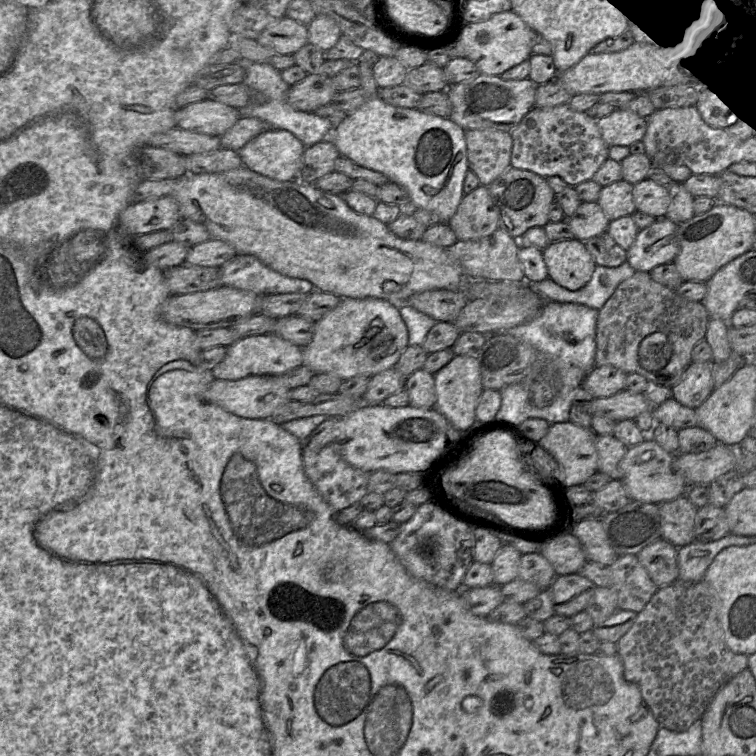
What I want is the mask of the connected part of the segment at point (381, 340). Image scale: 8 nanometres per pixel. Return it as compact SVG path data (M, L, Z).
M344 298L332 311L314 322L313 338L306 347L302 348L303 365L314 374L333 374L342 380L358 375L372 377L394 367L408 345L407 327L401 318L398 307L376 298Z

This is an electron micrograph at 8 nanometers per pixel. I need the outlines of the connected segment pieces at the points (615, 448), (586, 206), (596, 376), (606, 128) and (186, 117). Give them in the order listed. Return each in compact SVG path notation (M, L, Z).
M597 435L598 471L607 474L611 480L622 480L620 462L624 458L627 446L614 435Z
M581 202L571 217L566 217L573 238L587 240L607 231L610 220L598 202Z
M594 366L585 376L581 387L593 398L612 396L625 389L627 373L611 366Z
M615 108L609 115L598 120L602 138L609 146L630 146L642 140L648 120L627 108Z
M205 99L178 109L176 128L220 137L241 118L238 109L215 100Z

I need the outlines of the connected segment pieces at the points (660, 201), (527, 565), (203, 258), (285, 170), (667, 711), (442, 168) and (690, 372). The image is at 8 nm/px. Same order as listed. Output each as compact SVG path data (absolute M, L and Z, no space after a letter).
M646 178L634 184L633 199L636 211L642 211L656 219L666 217L670 204L668 187Z
M538 552L523 554L520 559L518 578L537 585L540 589L549 588L556 577L551 563Z
M209 239L189 249L186 264L199 267L221 267L236 255L236 251L228 243Z
M267 129L238 154L248 169L281 182L298 178L305 146L286 130Z
M680 579L658 588L645 608L637 613L633 626L617 643L624 678L638 685L641 695L660 727L683 732L701 720L716 693L735 675L748 669L748 655L732 652L725 644L719 621L719 600L704 581Z
M357 61L358 68L360 70L361 76L361 88L367 94L367 101L359 107L354 112L348 113L345 119L339 124L339 126L333 131L331 135L331 141L334 143L336 148L338 149L341 156L344 156L356 164L374 170L376 172L380 172L388 177L390 182L396 183L402 186L408 193L410 199L410 207L412 208L422 208L431 212L436 213L441 218L441 223L448 223L450 219L454 216L463 196L463 184L465 180L465 176L469 170L469 163L467 158L467 145L465 138L465 130L454 122L451 118L443 118L436 115L425 113L416 108L401 108L390 105L384 102L379 97L379 87L376 84L376 81L373 76L373 65L367 64L364 61Z
M691 362L683 377L672 388L672 397L680 404L697 408L714 390L711 363Z

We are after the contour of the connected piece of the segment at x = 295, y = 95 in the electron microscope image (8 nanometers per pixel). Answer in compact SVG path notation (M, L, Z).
M307 74L302 81L289 88L286 100L295 110L312 113L332 103L337 92L331 77Z

